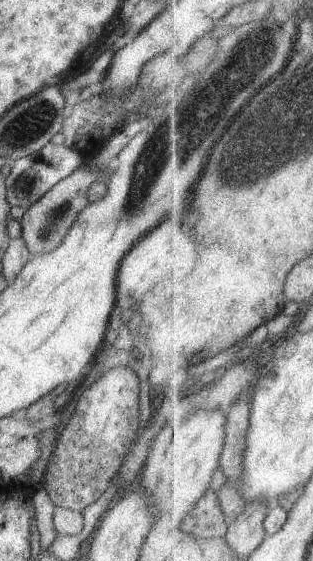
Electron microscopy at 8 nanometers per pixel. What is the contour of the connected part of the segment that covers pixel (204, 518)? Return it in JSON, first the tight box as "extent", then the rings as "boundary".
{"extent":[183,489,230,538],"boundary":[[[210,489],[198,505],[188,513],[183,529],[196,537],[226,538],[230,533],[230,524],[222,506],[218,491]]]}

